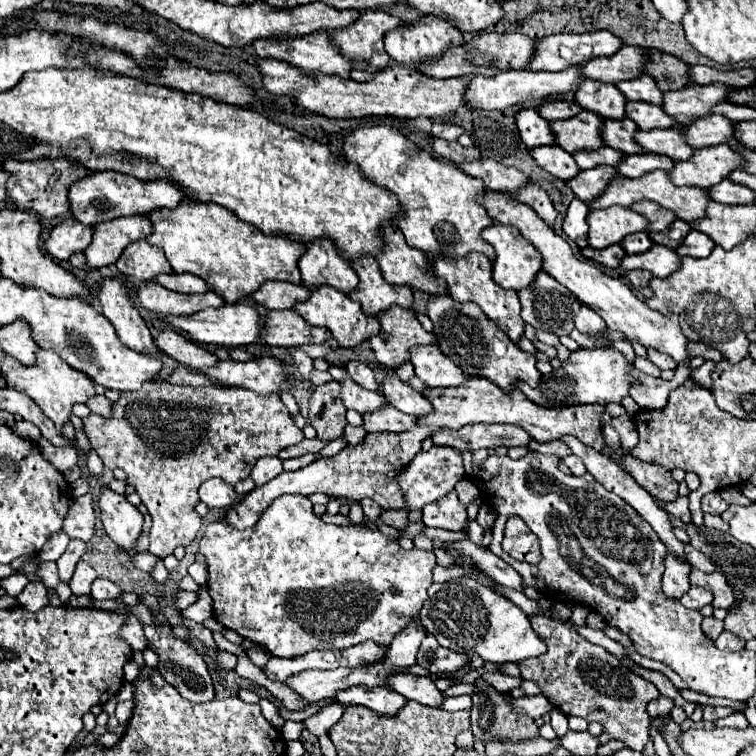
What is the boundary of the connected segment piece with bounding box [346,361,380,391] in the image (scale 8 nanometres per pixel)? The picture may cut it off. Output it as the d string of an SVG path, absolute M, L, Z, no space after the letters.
M348 361L348 363L346 363L346 371L348 371L348 375L350 375L360 387L366 387L366 389L372 389L372 391L380 391L380 385L376 383L374 373L372 373L372 369L370 369L366 363Z

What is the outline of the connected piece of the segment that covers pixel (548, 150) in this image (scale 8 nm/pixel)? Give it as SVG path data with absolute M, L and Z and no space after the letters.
M558 145L536 147L536 149L532 149L532 157L542 169L546 169L548 173L552 173L554 177L560 177L564 181L568 181L580 173L580 167L576 165L574 157Z

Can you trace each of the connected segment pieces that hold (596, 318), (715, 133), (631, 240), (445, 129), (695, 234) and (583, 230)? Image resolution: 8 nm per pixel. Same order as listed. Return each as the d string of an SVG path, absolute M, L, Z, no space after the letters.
M586 305L580 307L574 323L580 333L596 333L596 331L604 329L604 321L600 319L600 315L594 309L588 309Z
M724 115L702 117L700 121L686 125L684 133L692 147L696 149L712 147L712 145L720 145L720 143L734 139L734 121L730 121Z
M640 231L640 233L632 233L628 237L624 237L622 241L622 247L628 255L636 255L636 253L644 253L652 247L652 239L648 237L646 231Z
M434 121L434 127L432 127L432 137L440 137L446 141L456 141L462 133L464 133L464 129L460 125L454 125L448 121L442 121L442 123Z
M692 229L688 235L686 235L686 239L684 239L684 243L676 249L676 253L680 255L680 257L708 257L710 253L712 253L712 249L714 249L714 241L708 237L708 235L704 235L702 231L698 231L698 229Z
M572 199L566 219L564 219L564 233L582 249L588 245L588 223L586 223L586 215L588 215L588 207L580 201L580 199Z

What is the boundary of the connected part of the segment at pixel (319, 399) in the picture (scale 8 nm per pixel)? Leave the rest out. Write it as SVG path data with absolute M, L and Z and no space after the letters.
M328 381L314 389L310 399L310 421L312 427L318 431L320 439L334 441L344 433L346 421L346 407L340 397L340 383Z

